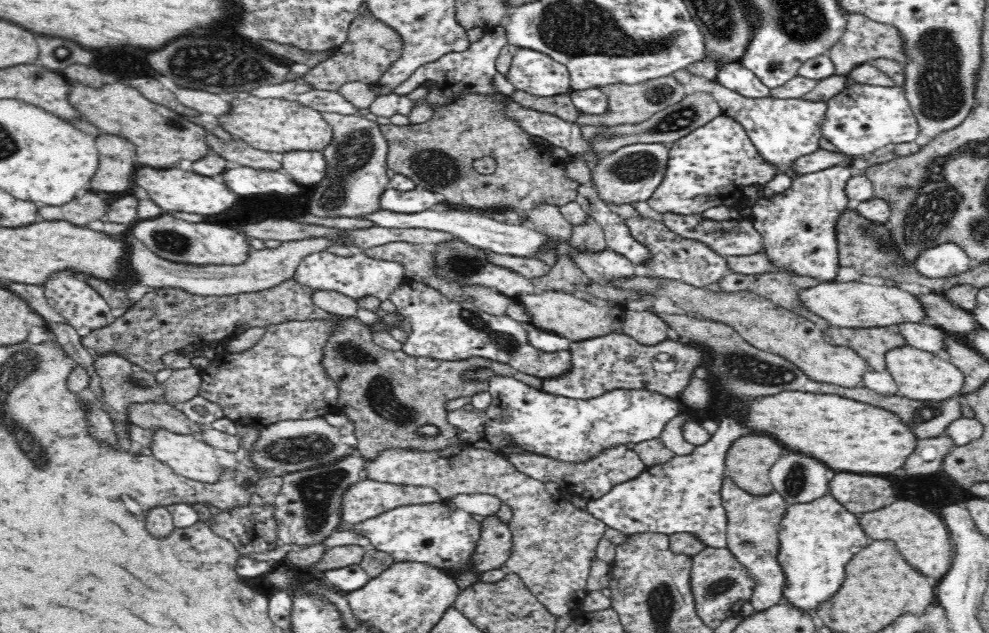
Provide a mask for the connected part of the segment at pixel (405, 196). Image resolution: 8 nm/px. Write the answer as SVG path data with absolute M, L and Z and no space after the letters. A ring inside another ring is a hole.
M418 186L406 192L390 188L384 191L381 197L381 209L391 212L420 213L431 210L434 204L445 202L442 195Z

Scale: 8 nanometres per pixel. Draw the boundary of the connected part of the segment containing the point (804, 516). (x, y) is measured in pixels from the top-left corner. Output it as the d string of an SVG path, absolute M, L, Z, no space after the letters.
M830 492L812 502L788 505L778 540L777 557L785 576L784 601L805 612L818 610L818 605L838 592L845 579L845 566L868 544L858 518Z

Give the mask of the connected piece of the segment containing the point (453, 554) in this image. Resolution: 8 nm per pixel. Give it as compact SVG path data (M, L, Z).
M442 500L441 502L423 505L399 506L356 525L340 523L337 530L355 530L358 534L366 536L371 542L370 545L374 548L382 552L388 552L393 557L393 562L416 561L426 563L444 569L452 578L455 578L458 571L469 569L469 558L475 549L477 540L480 538L481 524L469 512L449 504L447 500Z

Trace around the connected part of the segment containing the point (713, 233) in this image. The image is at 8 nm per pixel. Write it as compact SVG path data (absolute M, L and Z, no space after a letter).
M662 213L662 220L678 236L703 242L714 250L716 254L721 254L724 257L753 255L764 248L762 235L755 229L755 226L748 218L715 221L704 218L702 213L689 215Z

